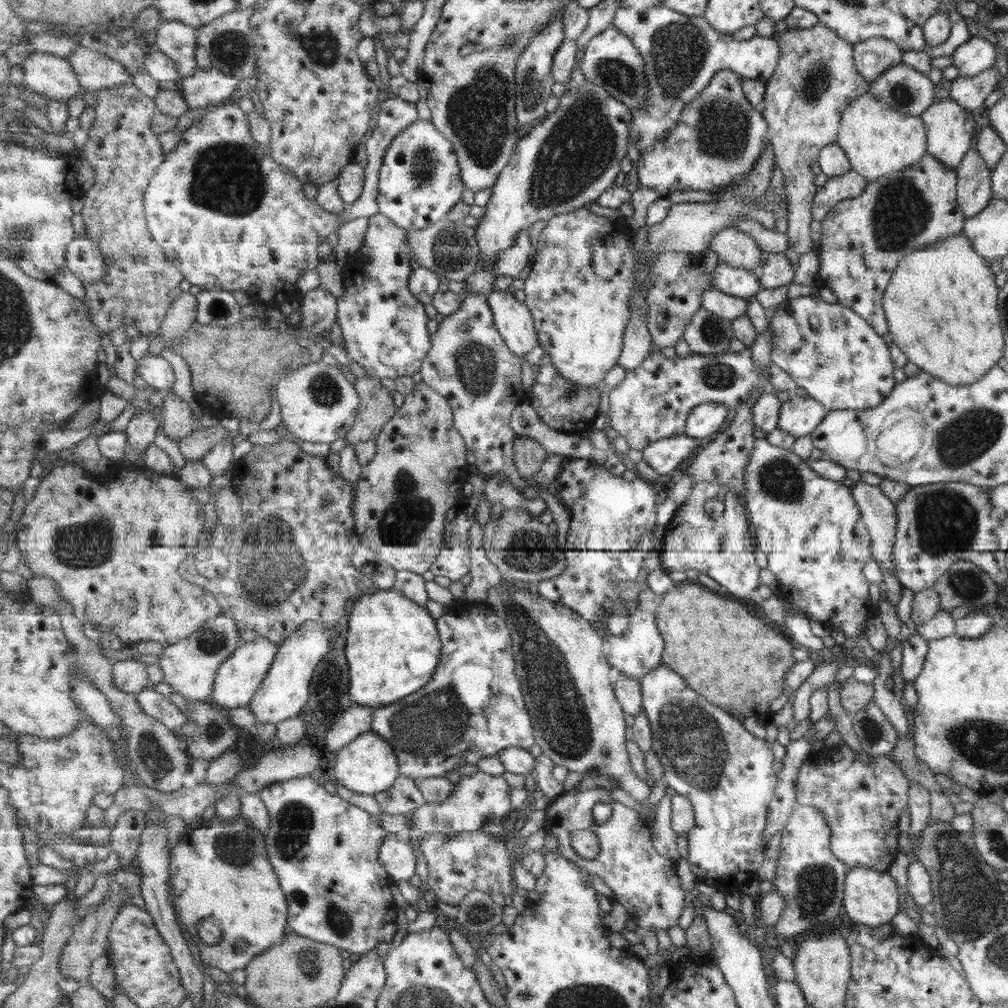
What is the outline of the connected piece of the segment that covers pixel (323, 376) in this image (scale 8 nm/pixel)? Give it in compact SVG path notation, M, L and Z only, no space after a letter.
M319 361L292 367L279 376L275 389L282 423L297 440L325 444L347 440L348 432L357 420L361 399L356 385L347 380L339 365Z

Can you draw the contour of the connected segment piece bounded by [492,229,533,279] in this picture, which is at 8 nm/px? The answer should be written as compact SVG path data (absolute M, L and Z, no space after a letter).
M529 229L522 231L519 240L513 247L506 248L498 254L496 262L492 264L492 271L497 276L510 276L519 278L519 274L527 268L527 262L530 262L531 248L531 232Z

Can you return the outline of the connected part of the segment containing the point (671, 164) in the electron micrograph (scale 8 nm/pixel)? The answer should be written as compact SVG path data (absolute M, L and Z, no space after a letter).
M721 69L712 76L704 90L698 92L697 98L685 108L680 123L667 134L669 135L662 136L654 146L640 152L636 167L640 187L657 190L665 198L677 191L703 191L712 194L719 188L735 185L737 179L750 172L757 158L761 158L760 152L768 143L765 119L744 96L741 78L729 69Z

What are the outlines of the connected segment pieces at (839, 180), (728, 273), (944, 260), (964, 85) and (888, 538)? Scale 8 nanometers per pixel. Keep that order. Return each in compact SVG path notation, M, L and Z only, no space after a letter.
M852 170L842 176L827 177L823 187L817 189L813 196L811 219L820 222L837 202L860 196L867 183L867 180Z
M720 264L712 270L712 286L731 297L739 299L753 298L760 291L760 281L751 270L731 268Z
M963 230L923 250L904 254L888 276L881 298L892 344L903 352L909 362L934 378L947 384L973 384L1002 357L1004 340L998 324L998 288L993 279L989 265L970 247Z
M994 65L975 76L958 76L951 80L948 98L971 112L982 108L985 97L994 90L999 75Z
M855 481L850 488L870 538L870 553L881 570L894 574L892 546L895 536L896 514L891 502L877 485Z

